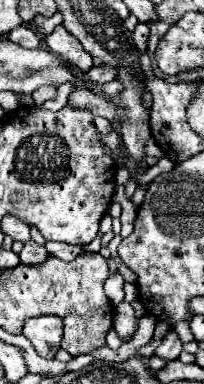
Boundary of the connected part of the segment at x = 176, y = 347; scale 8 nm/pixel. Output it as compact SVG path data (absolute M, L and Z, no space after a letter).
M173 330L165 336L165 340L161 342L161 346L155 350L157 356L163 356L168 361L179 358L179 352L181 352L181 340L179 340L179 334Z

